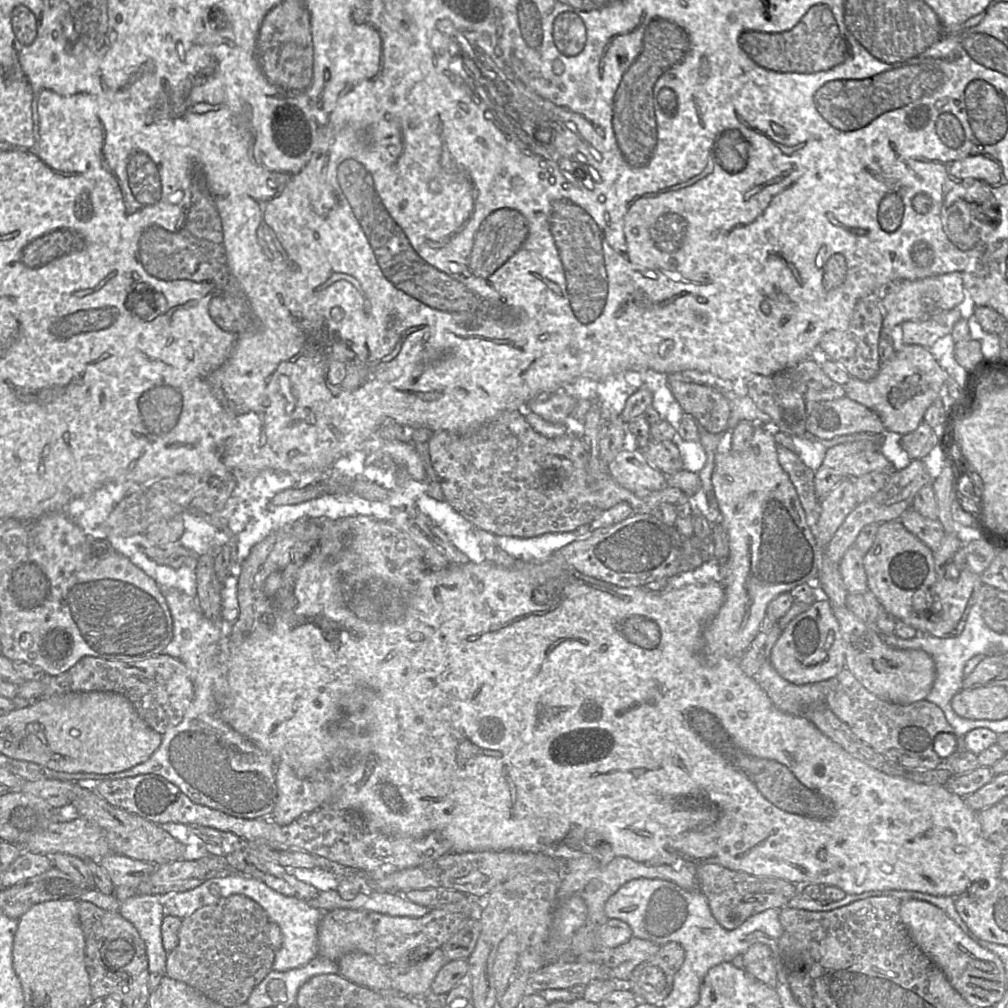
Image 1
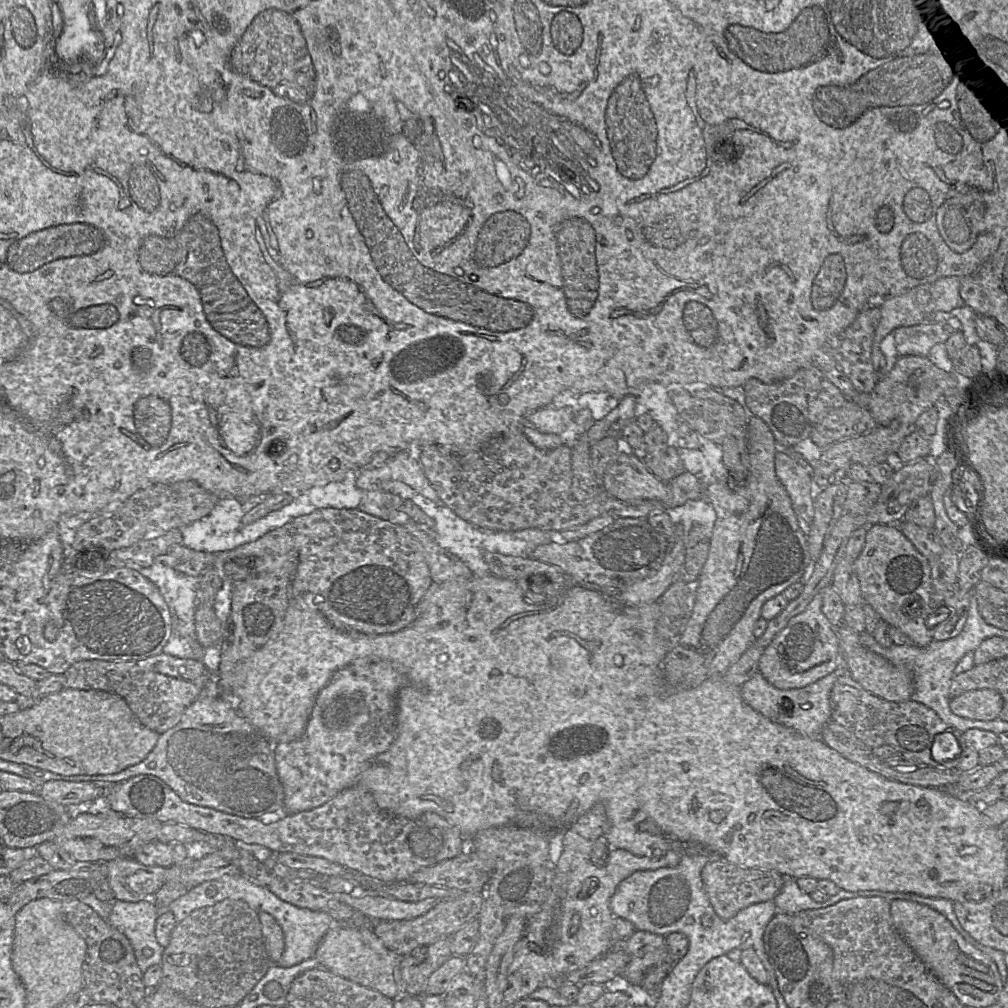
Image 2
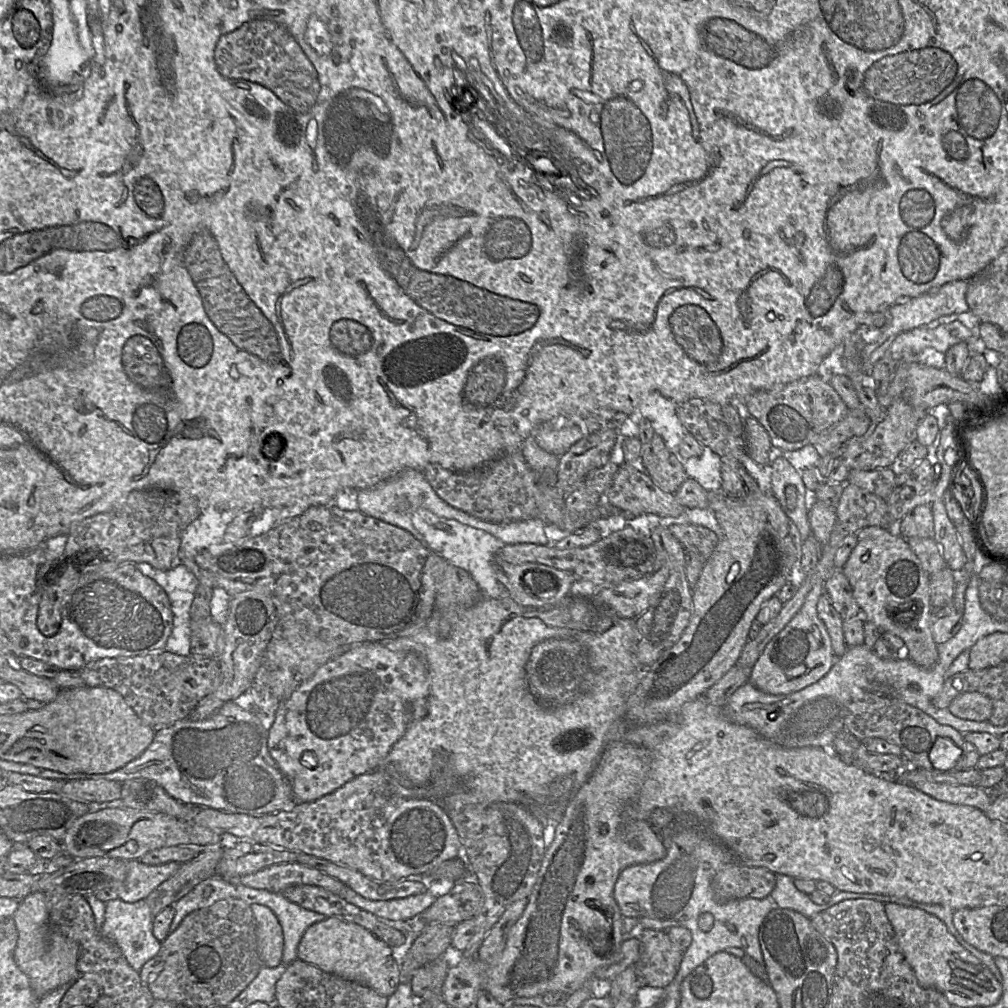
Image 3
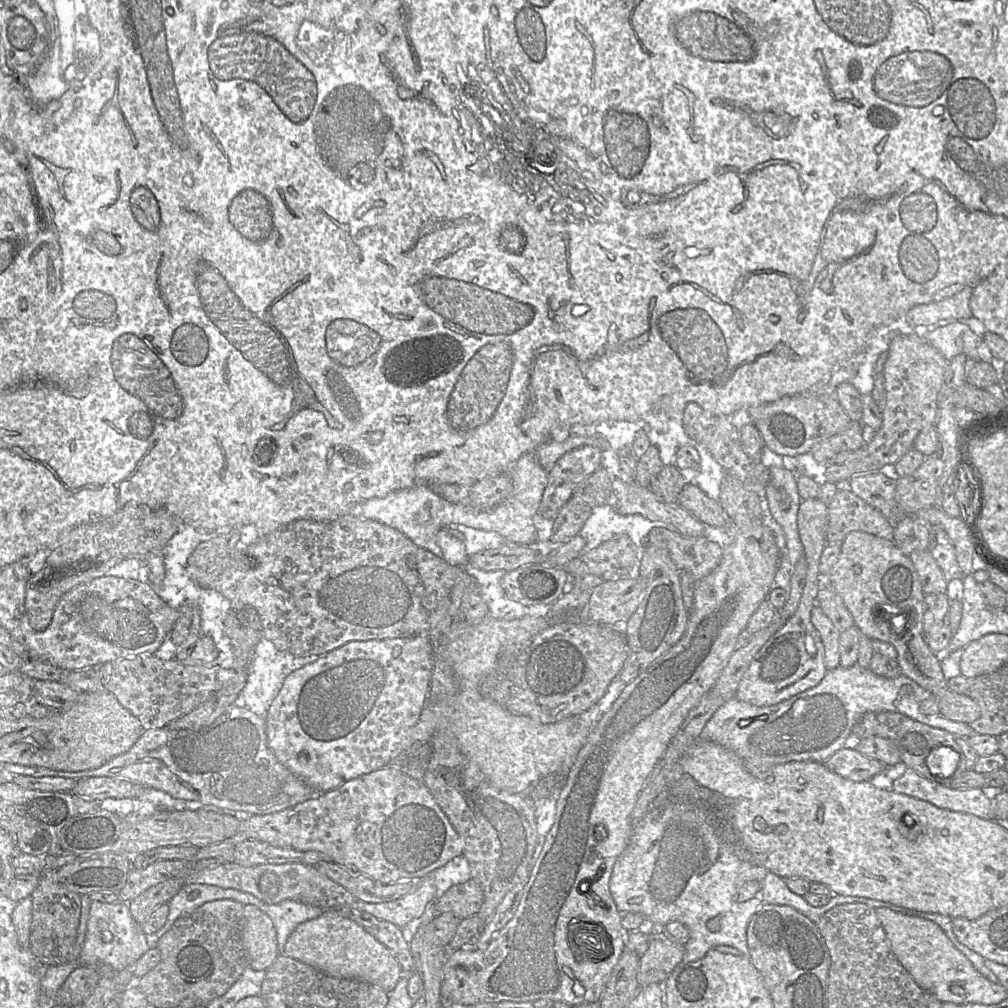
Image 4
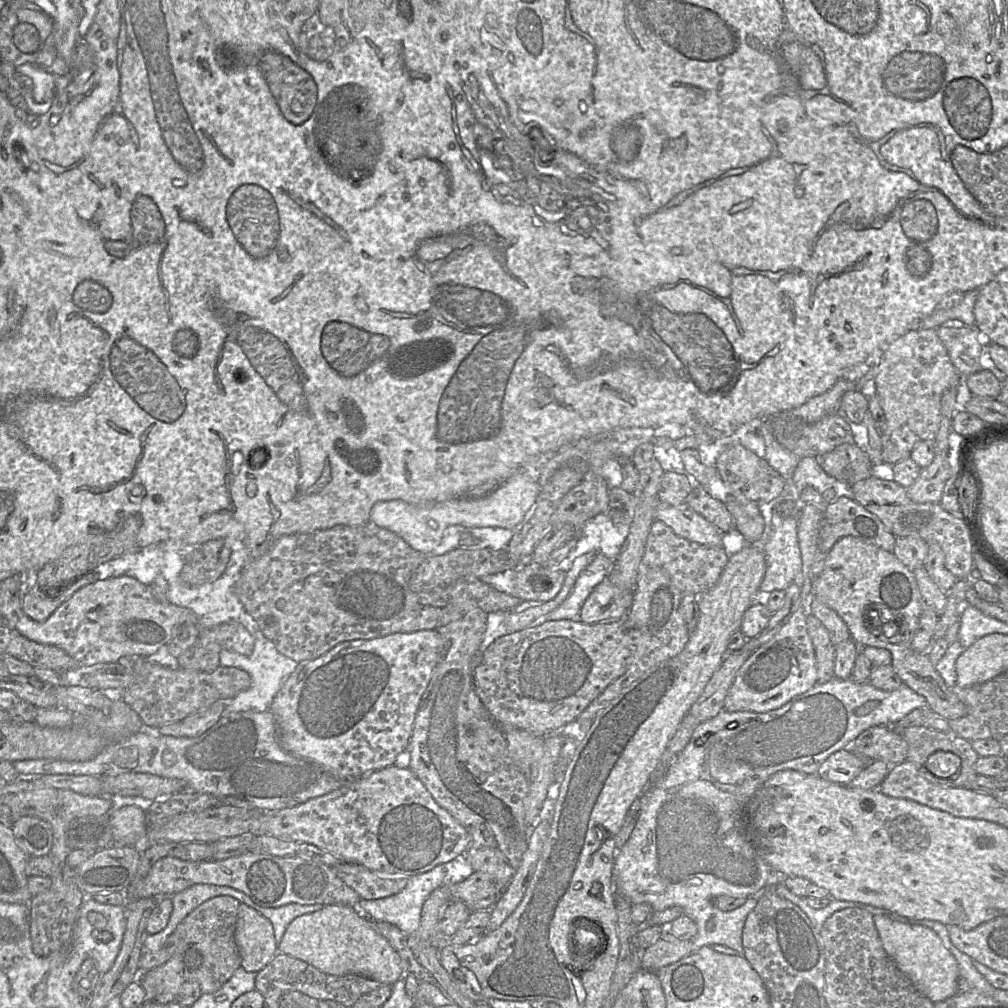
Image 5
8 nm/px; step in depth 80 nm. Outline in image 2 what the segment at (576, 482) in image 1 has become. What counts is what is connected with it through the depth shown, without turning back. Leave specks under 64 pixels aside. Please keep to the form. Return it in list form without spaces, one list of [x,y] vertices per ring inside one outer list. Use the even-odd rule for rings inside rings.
[[[523,427],[494,437],[479,449],[466,454],[455,454],[441,446],[426,444],[420,449],[418,462],[446,506],[472,525],[493,531],[518,531],[528,528],[564,531],[582,526],[605,514],[626,518],[647,517],[652,512],[665,511],[668,508],[680,506],[688,500],[699,499],[703,497],[704,489],[695,475],[684,471],[667,483],[669,493],[663,502],[648,499],[623,501],[613,497],[605,490],[587,501],[579,502],[571,494],[571,445],[562,444],[552,450],[540,449],[529,441],[524,434]]]

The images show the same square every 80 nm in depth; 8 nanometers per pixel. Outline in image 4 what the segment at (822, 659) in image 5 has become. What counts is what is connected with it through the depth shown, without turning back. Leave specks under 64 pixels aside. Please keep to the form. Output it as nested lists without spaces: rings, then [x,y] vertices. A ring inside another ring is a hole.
[[[814,605],[811,611],[811,622],[818,631],[824,646],[824,662],[827,670],[839,666],[839,636],[840,632],[822,609]]]

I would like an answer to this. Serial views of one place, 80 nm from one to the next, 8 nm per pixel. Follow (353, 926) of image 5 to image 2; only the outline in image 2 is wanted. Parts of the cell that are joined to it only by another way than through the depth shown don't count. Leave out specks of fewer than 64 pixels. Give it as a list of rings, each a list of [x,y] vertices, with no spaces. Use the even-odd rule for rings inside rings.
[[[335,923],[321,939],[314,957],[322,968],[361,986],[376,990],[392,1000],[401,993],[401,985],[398,983],[398,965],[401,957],[387,950],[371,930]]]

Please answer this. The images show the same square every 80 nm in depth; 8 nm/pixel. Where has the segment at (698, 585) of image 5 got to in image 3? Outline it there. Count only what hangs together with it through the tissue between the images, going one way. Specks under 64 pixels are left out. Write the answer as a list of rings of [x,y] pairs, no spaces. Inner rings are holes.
[[[670,524],[670,532],[681,543],[684,549],[698,551],[707,561],[718,544],[714,532],[695,524]]]

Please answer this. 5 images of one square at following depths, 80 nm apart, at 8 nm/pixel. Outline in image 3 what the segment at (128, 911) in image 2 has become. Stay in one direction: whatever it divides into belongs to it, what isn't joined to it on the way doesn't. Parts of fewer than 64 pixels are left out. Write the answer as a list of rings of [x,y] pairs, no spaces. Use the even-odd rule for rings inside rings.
[[[120,899],[111,900],[105,903],[105,920],[100,928],[101,935],[119,946],[123,955],[138,973],[144,964],[158,955],[161,950],[161,942],[153,935],[153,915],[147,902],[125,902]]]

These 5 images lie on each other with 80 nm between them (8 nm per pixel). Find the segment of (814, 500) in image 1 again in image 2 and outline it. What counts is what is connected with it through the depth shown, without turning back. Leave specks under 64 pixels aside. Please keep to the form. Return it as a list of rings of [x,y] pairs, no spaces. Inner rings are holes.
[[[783,452],[775,454],[775,473],[790,496],[800,527],[808,536],[814,518],[816,489],[813,476]]]

